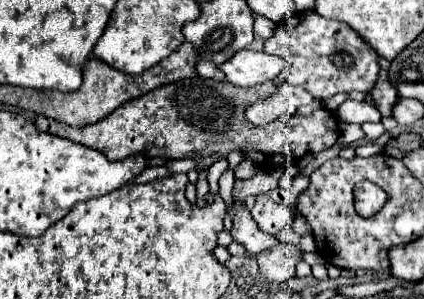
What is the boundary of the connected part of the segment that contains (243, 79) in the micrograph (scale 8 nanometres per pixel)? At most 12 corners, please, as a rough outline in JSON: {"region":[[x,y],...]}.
{"region":[[241,50],[219,66],[233,86],[275,80],[285,62]]}

